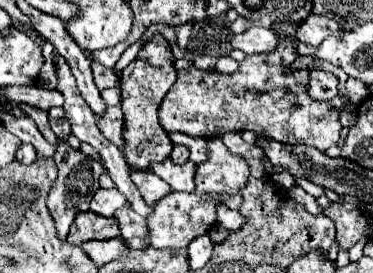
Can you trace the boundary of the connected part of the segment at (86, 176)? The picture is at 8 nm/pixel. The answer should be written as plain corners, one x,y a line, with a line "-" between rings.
59,144
59,148
57,148
53,160
55,160
57,168
59,168
59,176
57,176
57,180
55,180
55,186
53,186
51,192
49,192
47,208
49,208
49,212
51,212
51,218
53,218
53,222
55,222
55,228
57,228
59,238
65,240
65,238
67,238
67,232
69,232
69,228
71,228
75,216
77,216
77,212
83,212
83,210
87,212
87,210
89,210
91,196
99,190
99,182
97,182
97,180
99,180
99,176
105,172
105,168
103,168
97,160
85,156
83,152
73,150
71,146
65,148
65,144

